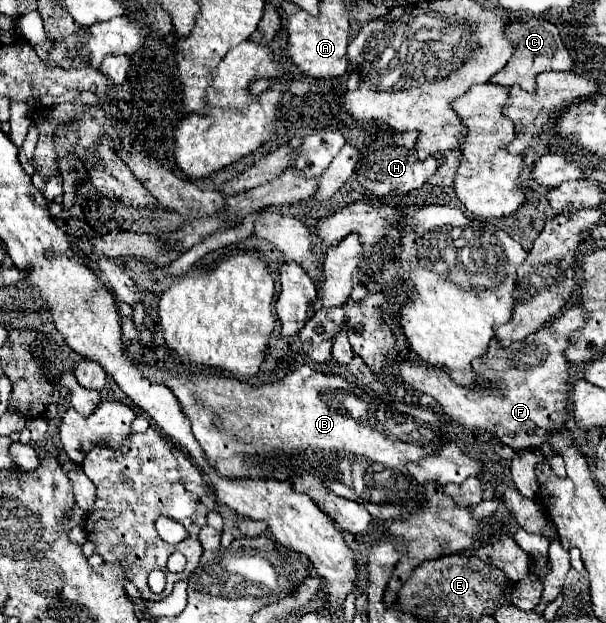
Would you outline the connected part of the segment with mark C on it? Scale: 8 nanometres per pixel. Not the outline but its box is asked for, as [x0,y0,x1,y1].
[490,20,572,92]

